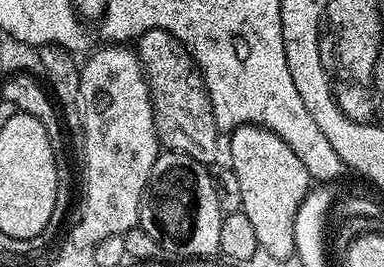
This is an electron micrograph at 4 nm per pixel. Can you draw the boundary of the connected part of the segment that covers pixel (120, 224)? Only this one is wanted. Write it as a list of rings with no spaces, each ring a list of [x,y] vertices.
[[[110,43],[107,49],[95,48],[93,52],[85,58],[81,66],[82,74],[80,75],[80,112],[82,114],[82,149],[86,152],[86,190],[82,193],[82,214],[78,217],[78,222],[70,229],[69,244],[79,245],[80,247],[92,247],[94,245],[105,246],[108,241],[121,238],[123,233],[130,229],[139,228],[138,216],[140,215],[140,203],[146,196],[146,180],[152,171],[152,163],[156,163],[160,152],[160,142],[158,140],[157,128],[154,126],[154,109],[150,101],[150,82],[147,78],[145,68],[141,61],[138,60],[138,54],[133,48],[127,47],[122,43]]]

